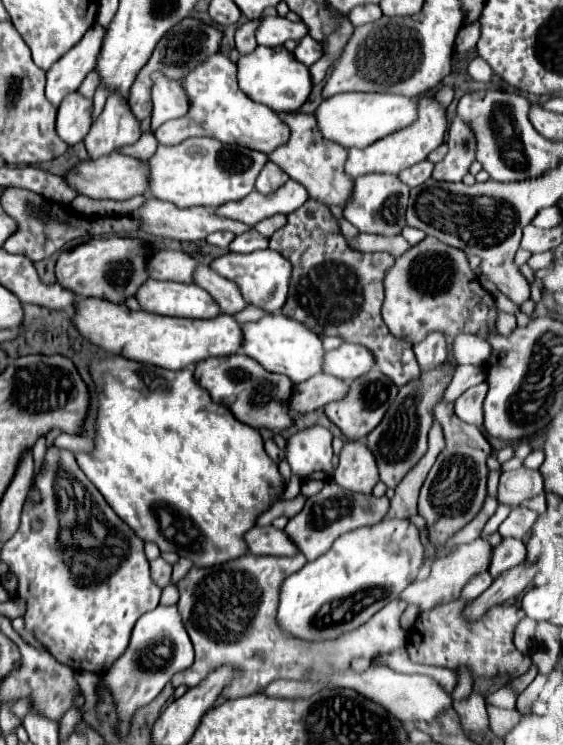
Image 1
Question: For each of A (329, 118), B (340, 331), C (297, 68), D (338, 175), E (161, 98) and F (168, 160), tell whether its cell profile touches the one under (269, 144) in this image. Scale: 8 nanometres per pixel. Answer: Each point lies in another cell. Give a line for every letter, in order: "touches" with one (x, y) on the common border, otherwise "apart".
A: apart
B: apart
C: touches (250, 97)
D: touches (289, 133)
E: touches (183, 115)
F: touches (217, 140)

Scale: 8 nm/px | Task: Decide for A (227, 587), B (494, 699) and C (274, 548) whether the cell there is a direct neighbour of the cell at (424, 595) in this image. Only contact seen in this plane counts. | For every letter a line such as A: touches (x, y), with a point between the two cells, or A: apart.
A: touches (403, 600)
B: apart
C: apart

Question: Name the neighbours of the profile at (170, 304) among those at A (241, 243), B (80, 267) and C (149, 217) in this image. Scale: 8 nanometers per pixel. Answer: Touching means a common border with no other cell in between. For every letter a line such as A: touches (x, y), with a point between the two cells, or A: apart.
A: apart
B: touches (140, 286)
C: apart

